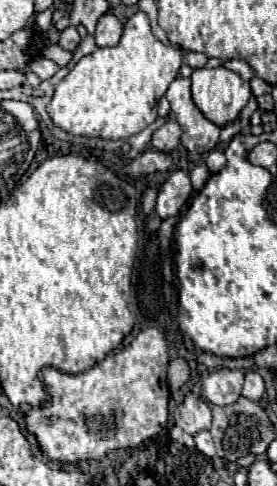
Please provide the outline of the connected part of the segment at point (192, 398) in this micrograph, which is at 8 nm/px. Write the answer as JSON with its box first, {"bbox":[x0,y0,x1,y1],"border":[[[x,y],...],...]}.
{"bbox":[173,393,211,435],"border":[[[187,393],[183,403],[175,407],[173,419],[175,425],[179,425],[185,433],[195,435],[201,429],[211,427],[211,409],[207,407],[199,393]]]}

